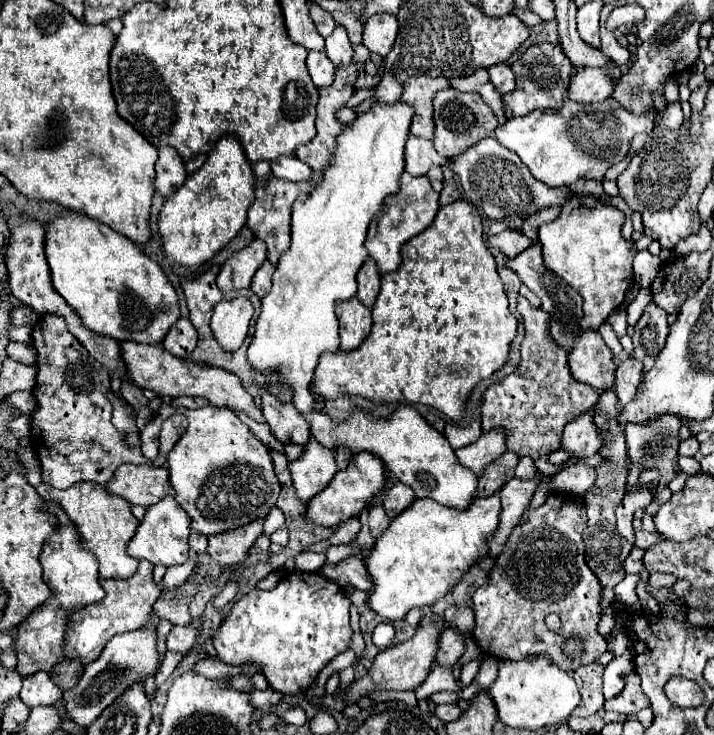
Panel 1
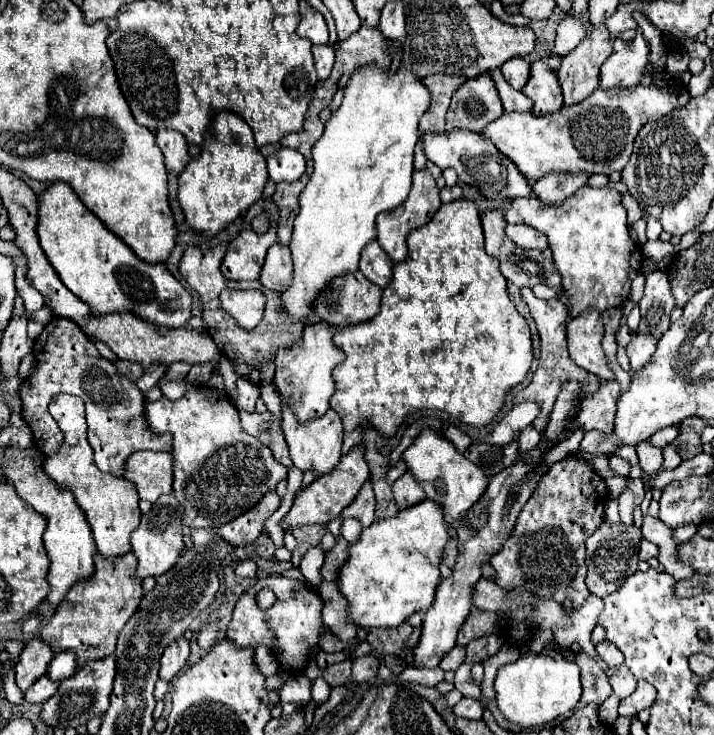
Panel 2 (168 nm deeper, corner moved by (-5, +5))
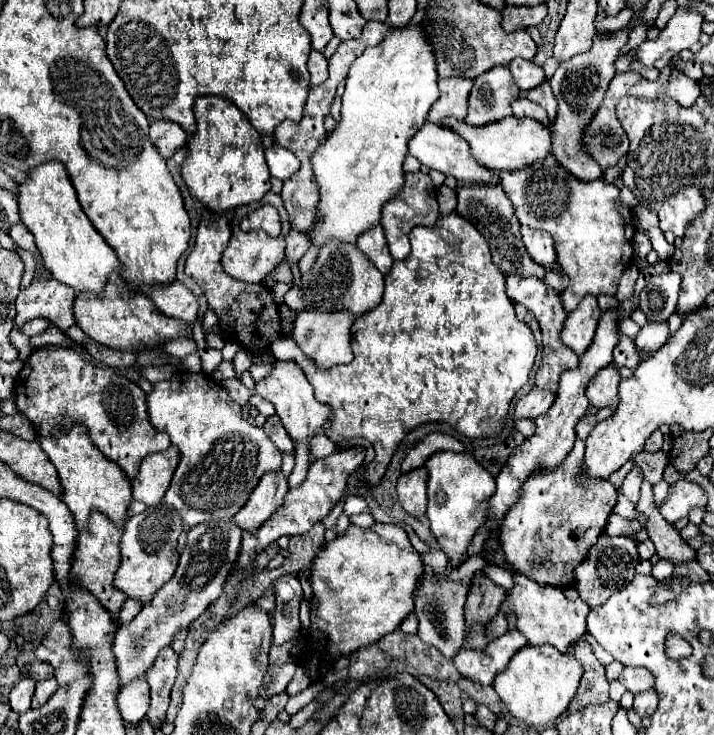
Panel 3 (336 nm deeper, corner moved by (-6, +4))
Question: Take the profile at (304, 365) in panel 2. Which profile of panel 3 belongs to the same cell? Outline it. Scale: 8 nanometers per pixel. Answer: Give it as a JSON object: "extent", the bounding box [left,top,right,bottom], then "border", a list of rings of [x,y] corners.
{"extent":[291,312,353,368],"border":[[[299,312],[295,326],[291,330],[291,338],[303,350],[307,358],[315,362],[317,368],[331,368],[335,364],[349,364],[353,360],[353,352],[349,346],[349,332],[353,326],[353,314],[349,312]]]}

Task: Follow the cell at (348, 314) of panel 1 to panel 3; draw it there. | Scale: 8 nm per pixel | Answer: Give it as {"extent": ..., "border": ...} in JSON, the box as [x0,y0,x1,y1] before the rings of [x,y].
{"extent":[285,242,385,316],"border":[[[331,242],[321,248],[313,268],[301,276],[301,282],[285,294],[285,304],[297,312],[351,312],[353,316],[363,316],[379,306],[383,298],[383,282],[385,276],[377,272],[355,246]]]}

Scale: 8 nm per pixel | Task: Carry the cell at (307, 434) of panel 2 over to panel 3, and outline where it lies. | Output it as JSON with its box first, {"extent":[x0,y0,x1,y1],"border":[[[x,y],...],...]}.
{"extent":[255,362,333,444],"border":[[[275,362],[273,372],[267,378],[263,378],[261,382],[257,382],[255,394],[263,396],[265,400],[269,400],[275,406],[275,410],[293,442],[309,444],[315,434],[323,434],[325,426],[331,424],[331,414],[333,414],[331,408],[327,404],[321,404],[319,400],[315,400],[311,384],[307,382],[303,370],[295,362]]]}

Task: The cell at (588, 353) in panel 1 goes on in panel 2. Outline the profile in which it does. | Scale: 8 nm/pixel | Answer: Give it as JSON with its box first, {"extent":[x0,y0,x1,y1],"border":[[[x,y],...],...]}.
{"extent":[566,307,614,381],"border":[[[594,307],[574,317],[566,327],[568,351],[572,361],[578,367],[594,373],[600,381],[608,381],[614,379],[614,373],[606,365],[602,335],[604,335],[602,317]]]}

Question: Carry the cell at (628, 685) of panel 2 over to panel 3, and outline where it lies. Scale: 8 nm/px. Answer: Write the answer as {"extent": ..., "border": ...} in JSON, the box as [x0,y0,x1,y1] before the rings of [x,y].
{"extent":[619,666,653,694],"border":[[[631,666],[623,668],[619,682],[633,694],[639,694],[639,692],[653,688],[653,676],[645,668],[631,668]]]}

